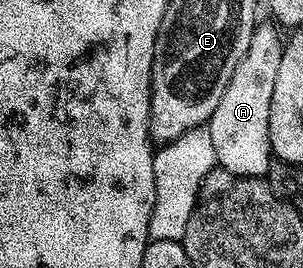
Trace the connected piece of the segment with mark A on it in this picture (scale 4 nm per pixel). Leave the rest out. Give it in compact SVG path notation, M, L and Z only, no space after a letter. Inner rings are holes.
M262 21L256 25L249 48L242 57L241 64L234 70L221 103L214 109L213 116L207 123L210 138L227 138L227 142L213 142L213 148L215 153L227 150L218 165L235 175L264 177L273 161L269 140L269 102L272 99L285 42L280 34L280 27L276 23L267 22Z

